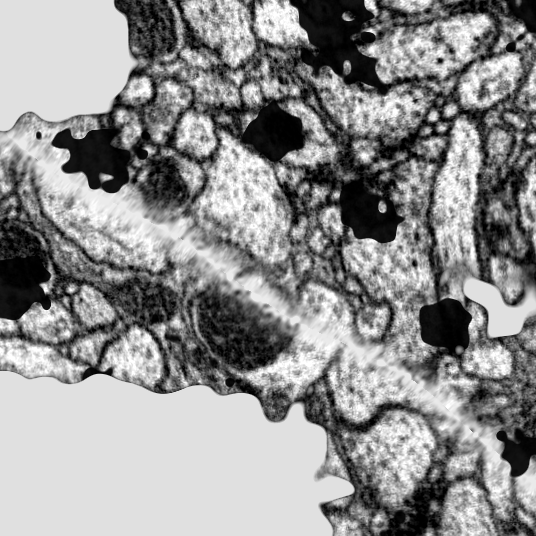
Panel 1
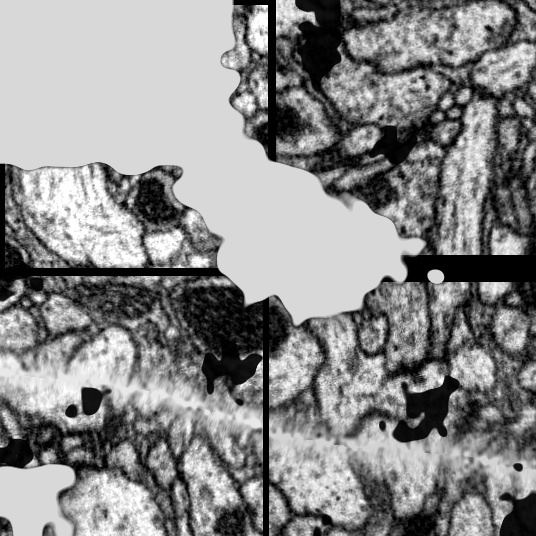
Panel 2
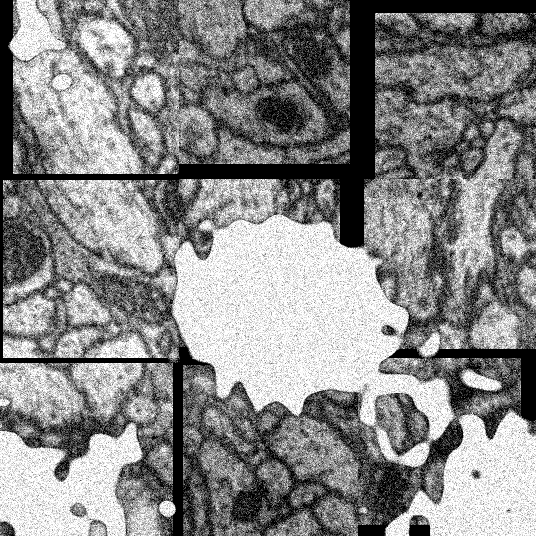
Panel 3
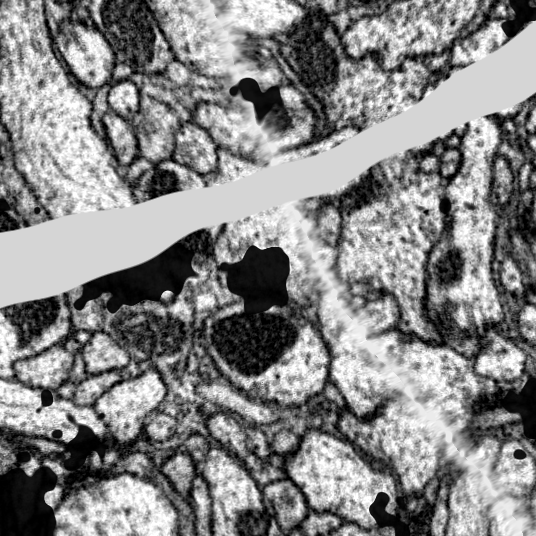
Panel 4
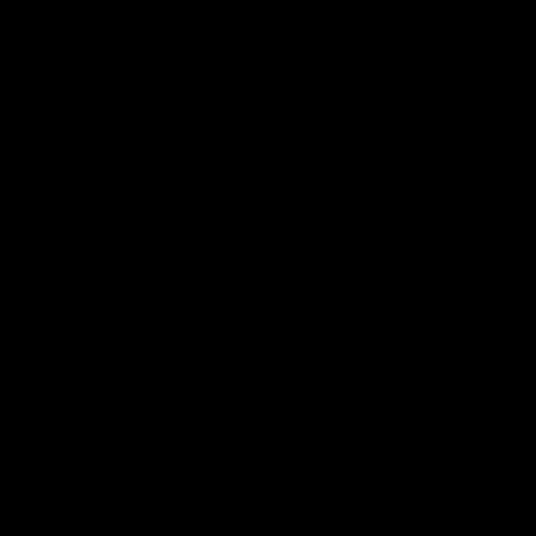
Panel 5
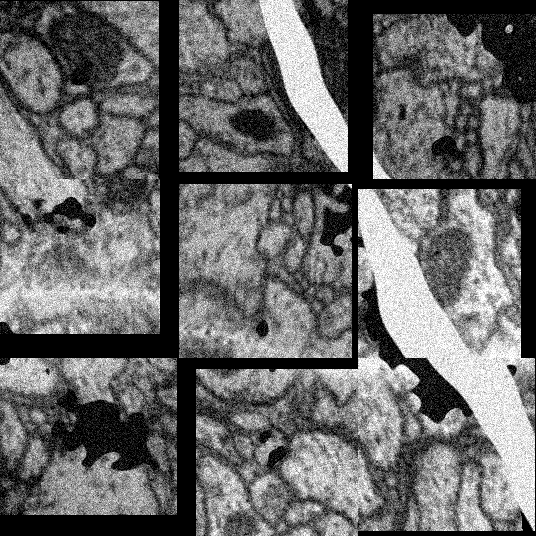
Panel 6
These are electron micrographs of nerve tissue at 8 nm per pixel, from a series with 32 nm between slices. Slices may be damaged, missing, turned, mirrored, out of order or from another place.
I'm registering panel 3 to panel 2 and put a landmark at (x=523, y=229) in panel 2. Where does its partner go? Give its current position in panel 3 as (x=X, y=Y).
(x=532, y=232)

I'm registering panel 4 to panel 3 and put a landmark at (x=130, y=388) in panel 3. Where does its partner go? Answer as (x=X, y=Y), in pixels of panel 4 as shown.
(x=154, y=410)

